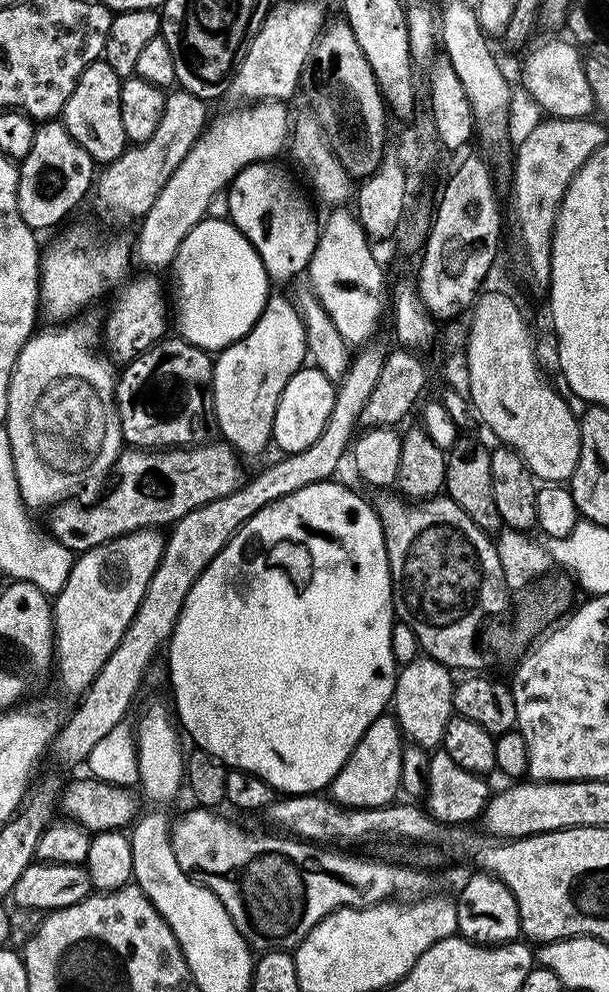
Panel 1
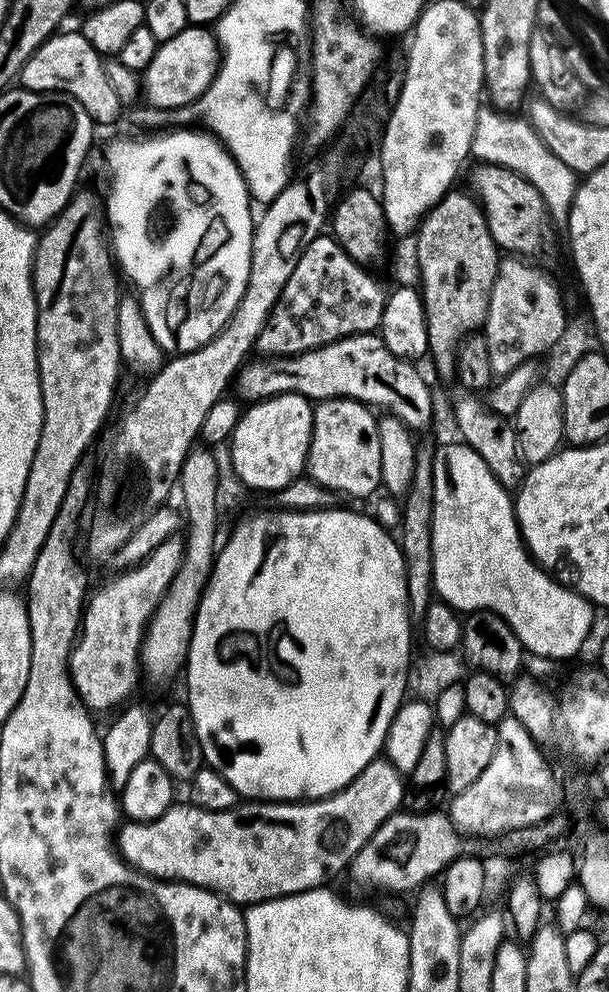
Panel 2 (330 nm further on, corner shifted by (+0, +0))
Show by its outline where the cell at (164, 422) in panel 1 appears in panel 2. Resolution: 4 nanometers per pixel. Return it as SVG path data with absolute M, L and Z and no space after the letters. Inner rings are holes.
M363 332L357 336L347 336L297 356L259 359L249 359L234 377L234 392L236 388L237 394L235 393L235 395L241 401L259 402L268 400L271 396L283 396L285 392L296 392L310 402L341 398L358 400L373 409L381 408L379 410L381 413L397 416L405 426L413 430L426 427L432 420L432 392L428 389L423 374L416 369L419 367L411 360L398 358L398 354L390 354L390 350L386 350L386 342L376 332Z

